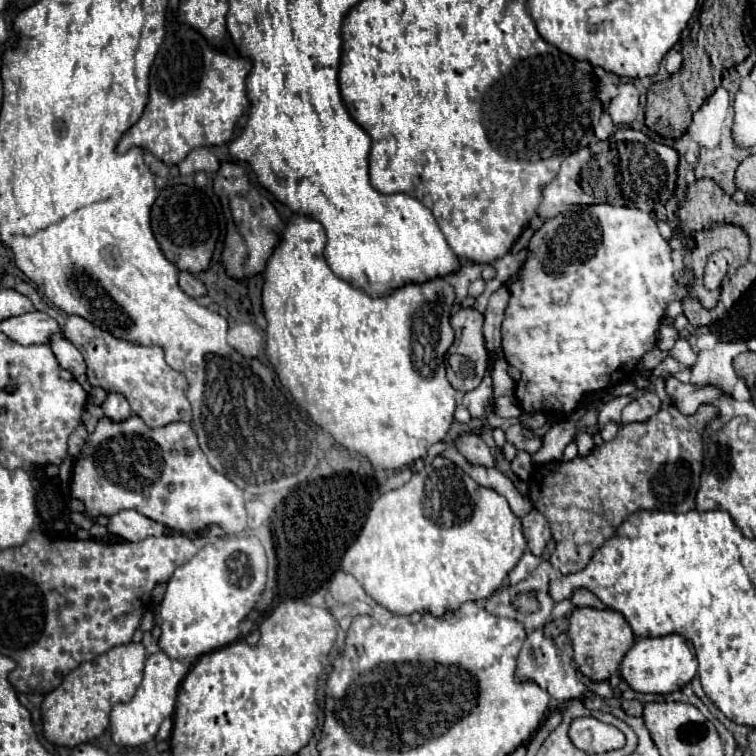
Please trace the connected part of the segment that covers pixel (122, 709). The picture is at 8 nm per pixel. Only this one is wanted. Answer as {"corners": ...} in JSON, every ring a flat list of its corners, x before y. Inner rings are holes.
{"corners":[[158,651,154,655,148,657,146,667,144,667,144,679,136,691,136,695,132,697,130,703,124,705,114,705,112,713,110,713,110,733,116,745,144,745,148,741,154,739,158,727,162,725,162,721,166,717,170,717,176,709,176,697,178,697,178,689,180,683,184,681,184,677,188,675,188,671,192,669,192,665,188,661,178,661,168,657,164,651]]}

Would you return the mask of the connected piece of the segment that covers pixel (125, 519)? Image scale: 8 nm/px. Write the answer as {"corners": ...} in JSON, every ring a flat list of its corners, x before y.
{"corners":[[120,511,116,515,110,517,108,521,108,531,112,535,118,535,126,541,142,541,150,535,166,535,168,529,144,515,140,515,138,511]]}

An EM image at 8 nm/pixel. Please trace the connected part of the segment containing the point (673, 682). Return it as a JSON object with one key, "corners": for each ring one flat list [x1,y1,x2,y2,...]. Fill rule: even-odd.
{"corners":[[670,633,664,637,640,637,632,645,632,649,624,655,620,663,620,673,624,681,640,693,672,693,682,689,692,681,698,669,698,659,694,655,694,647,688,639,678,633]]}

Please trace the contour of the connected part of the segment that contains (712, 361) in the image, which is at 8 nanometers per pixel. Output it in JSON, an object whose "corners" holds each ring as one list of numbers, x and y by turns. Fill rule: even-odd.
{"corners":[[744,341,723,342,710,351,700,351,698,361,692,367,690,383,694,385,720,385,728,393,734,389,738,375,734,371,734,357,747,351,748,347]]}

